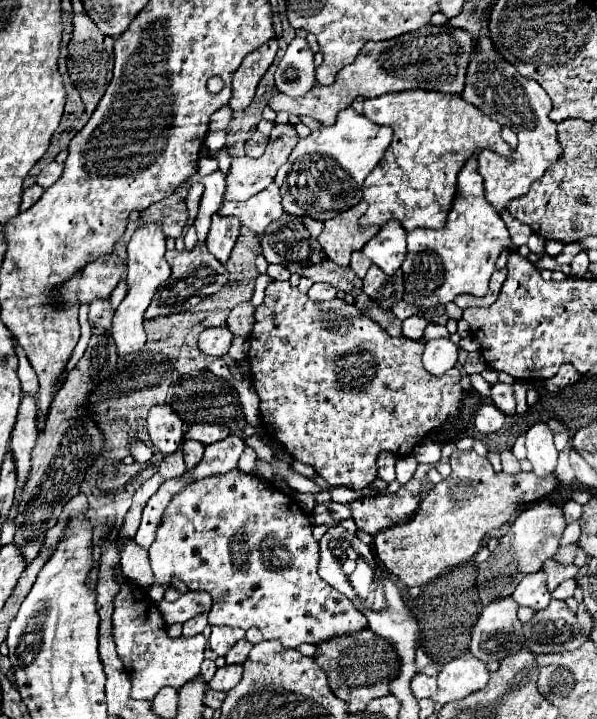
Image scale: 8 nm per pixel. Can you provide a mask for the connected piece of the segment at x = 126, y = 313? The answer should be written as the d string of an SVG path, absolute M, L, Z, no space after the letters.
M149 224L131 236L127 244L127 296L119 304L113 316L113 328L111 328L111 338L117 346L119 356L129 356L135 354L143 348L145 344L145 332L143 332L143 312L147 310L153 292L161 282L165 282L171 274L169 264L165 262L165 234L161 232L159 224Z

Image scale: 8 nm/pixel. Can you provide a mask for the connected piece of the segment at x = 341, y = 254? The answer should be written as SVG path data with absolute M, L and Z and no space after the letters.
M361 200L355 208L323 222L323 232L317 240L331 262L347 266L351 252L361 250L379 232L379 226L359 226L357 220L365 214L365 210L367 202Z

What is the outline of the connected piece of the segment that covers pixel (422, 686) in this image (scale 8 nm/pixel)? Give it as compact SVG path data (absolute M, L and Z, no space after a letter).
M417 674L411 680L411 690L415 694L415 698L431 698L437 692L437 678L425 676L425 674Z

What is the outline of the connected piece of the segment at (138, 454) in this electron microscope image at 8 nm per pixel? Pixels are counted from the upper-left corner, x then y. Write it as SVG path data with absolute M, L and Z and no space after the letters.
M129 440L129 454L137 462L147 462L147 460L151 460L153 450L145 442L141 442L141 440Z

